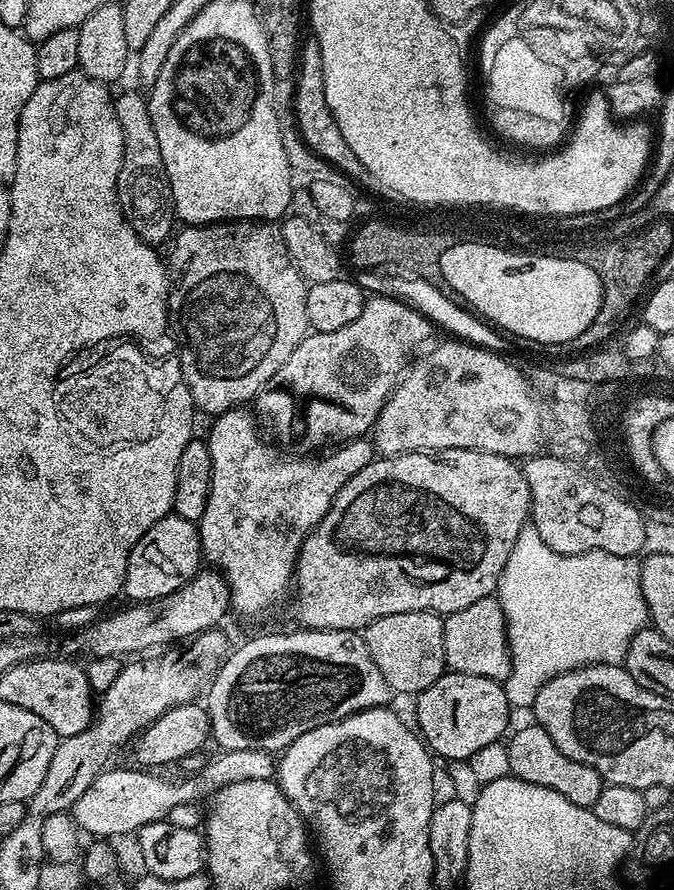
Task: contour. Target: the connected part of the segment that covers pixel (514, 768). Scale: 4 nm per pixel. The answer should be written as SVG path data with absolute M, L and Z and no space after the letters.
M529 722L525 728L514 732L506 740L508 751L506 768L511 775L518 777L522 782L534 782L534 786L546 786L546 790L558 790L558 794L562 794L562 798L570 798L574 806L591 809L594 802L598 802L598 794L602 794L605 786L598 770L582 762L574 762L574 758L566 758L566 754L562 754L562 750L554 746L554 738L546 734L541 724Z

